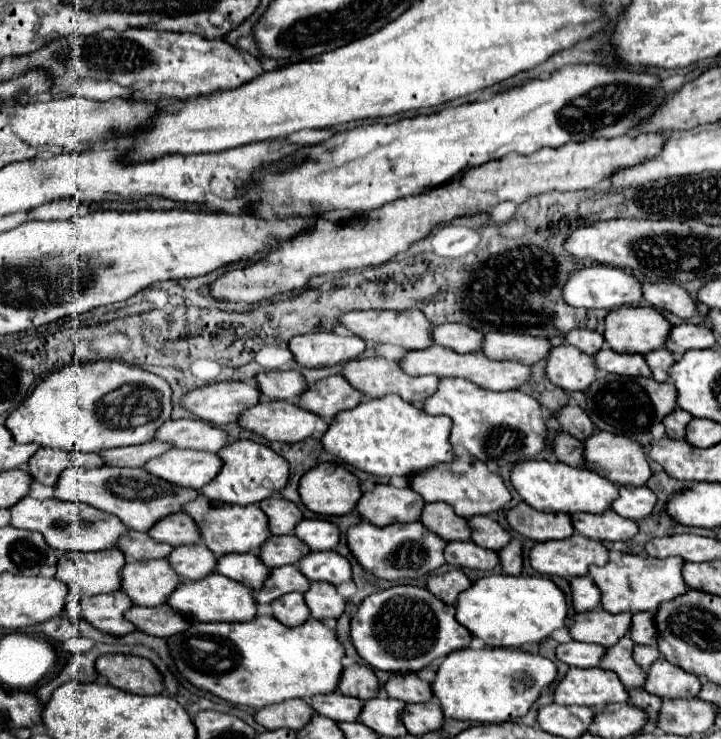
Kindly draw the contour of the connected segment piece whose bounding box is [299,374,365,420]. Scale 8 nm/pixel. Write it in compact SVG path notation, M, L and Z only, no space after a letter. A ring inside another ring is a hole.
M337 374L323 378L315 386L307 388L301 394L299 406L319 414L325 420L333 420L339 412L351 410L357 404L361 404L363 398L363 392L351 388L351 384L347 384L347 380L341 374Z

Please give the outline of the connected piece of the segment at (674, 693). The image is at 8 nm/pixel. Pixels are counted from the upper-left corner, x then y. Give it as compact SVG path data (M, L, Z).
M661 656L647 672L645 690L661 698L695 698L701 690L701 682L695 674L683 672Z

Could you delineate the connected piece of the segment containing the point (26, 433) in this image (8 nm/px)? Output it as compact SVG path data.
M99 360L87 364L71 364L47 376L33 394L7 418L5 426L21 444L37 442L43 448L61 448L69 452L99 452L103 448L143 444L155 438L155 432L171 418L173 400L171 386L161 376L139 366L127 366L117 360Z

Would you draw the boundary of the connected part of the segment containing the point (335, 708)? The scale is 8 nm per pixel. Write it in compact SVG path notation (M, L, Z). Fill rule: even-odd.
M331 692L331 694L323 694L323 696L313 696L309 700L309 704L315 708L317 714L333 718L337 722L355 722L359 718L361 700L355 700L351 696L343 696L341 692ZM337 714L345 714L345 716L337 716ZM353 714L353 716L347 716Z

